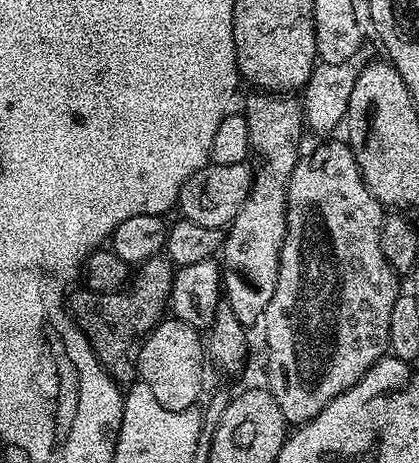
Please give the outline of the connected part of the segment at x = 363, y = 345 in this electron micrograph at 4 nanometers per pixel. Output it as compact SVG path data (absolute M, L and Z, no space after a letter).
M345 141L342 142L326 142L323 146L318 146L310 155L299 157L296 168L292 172L290 177L290 183L286 185L286 235L284 236L284 244L282 245L282 251L280 252L280 272L278 273L278 279L276 280L276 292L272 292L272 300L268 304L266 313L264 315L264 327L266 326L266 382L265 385L268 387L270 394L276 400L276 404L280 404L280 412L284 412L287 423L290 424L301 424L303 422L311 422L317 414L324 409L326 405L332 400L336 400L336 396L340 396L344 392L348 392L348 388L352 388L358 383L363 376L365 376L371 368L376 365L380 359L387 357L390 349L390 341L388 340L388 319L392 317L392 304L396 304L400 293L400 282L399 275L395 274L394 270L388 264L388 260L384 260L384 252L380 252L380 232L382 231L382 223L384 221L384 207L374 199L372 192L364 184L362 179L362 173L360 168L356 164L354 159L354 153L350 151L349 145Z

